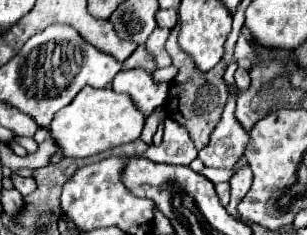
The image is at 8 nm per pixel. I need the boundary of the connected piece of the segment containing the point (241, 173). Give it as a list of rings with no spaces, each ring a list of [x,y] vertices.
[[[244,167],[244,169],[238,169],[236,175],[230,179],[230,203],[226,207],[226,211],[232,215],[232,217],[238,217],[238,211],[236,211],[236,205],[242,201],[242,197],[248,193],[252,185],[252,171],[250,167]]]

